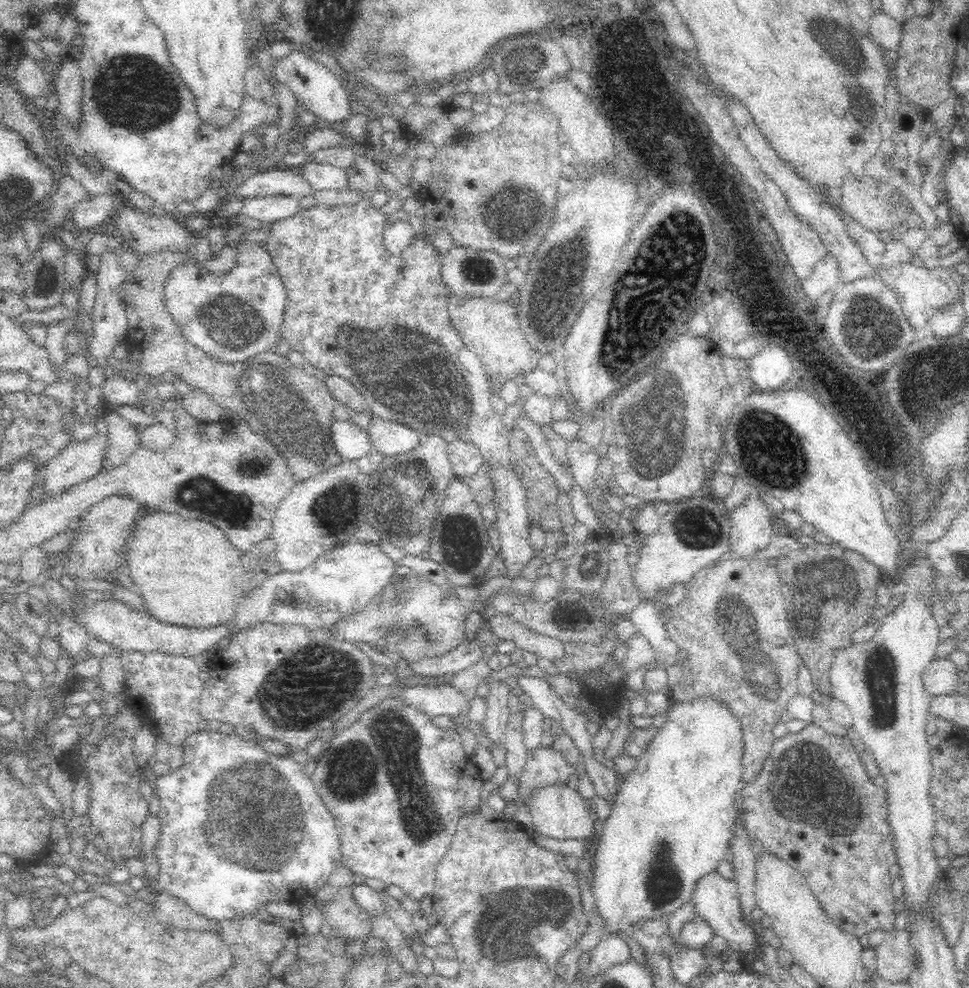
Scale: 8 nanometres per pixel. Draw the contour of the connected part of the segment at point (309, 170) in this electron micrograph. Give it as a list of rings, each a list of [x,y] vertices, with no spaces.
[[[308,159],[297,170],[302,175],[302,179],[306,181],[310,192],[346,189],[346,171],[338,166]]]

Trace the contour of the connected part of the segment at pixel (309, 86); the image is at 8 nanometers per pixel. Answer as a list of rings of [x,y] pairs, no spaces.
[[[293,47],[293,51],[278,59],[274,78],[276,82],[281,82],[292,90],[298,104],[303,109],[313,112],[321,124],[334,126],[336,122],[345,122],[353,116],[354,102],[348,91],[342,87],[342,79],[322,65],[317,57],[310,58],[309,52],[306,53],[305,49]]]

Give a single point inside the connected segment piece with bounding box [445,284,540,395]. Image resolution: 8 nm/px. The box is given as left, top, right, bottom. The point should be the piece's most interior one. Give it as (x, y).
(490, 328)

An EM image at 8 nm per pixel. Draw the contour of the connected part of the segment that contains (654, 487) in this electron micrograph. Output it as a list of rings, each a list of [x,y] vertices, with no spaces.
[[[678,334],[664,350],[662,358],[658,362],[654,362],[654,366],[650,366],[650,370],[646,370],[646,374],[642,374],[642,378],[634,378],[632,382],[632,392],[626,394],[626,386],[622,386],[622,390],[618,390],[618,394],[607,401],[608,408],[606,408],[610,414],[612,412],[612,420],[614,420],[614,438],[610,442],[610,448],[608,448],[608,456],[614,464],[614,474],[616,474],[616,482],[621,489],[624,489],[626,494],[630,496],[638,496],[638,498],[644,498],[648,500],[656,500],[656,504],[660,507],[671,506],[673,502],[680,502],[680,500],[688,500],[692,498],[692,494],[700,492],[704,480],[706,480],[706,468],[702,466],[702,452],[708,448],[708,414],[714,411],[714,404],[720,394],[723,394],[724,387],[726,387],[726,374],[724,366],[722,366],[721,352],[719,351],[718,344],[710,338],[700,338],[700,336],[690,336],[690,334]]]

